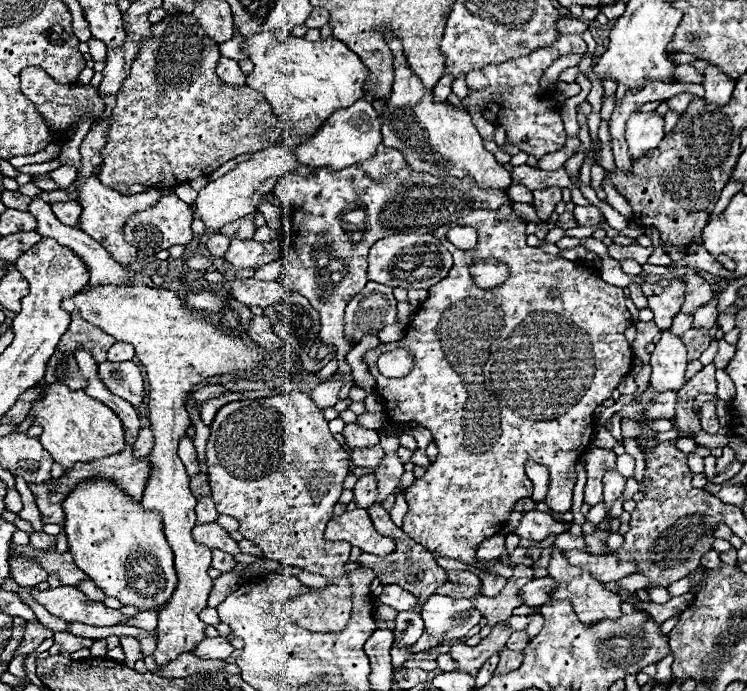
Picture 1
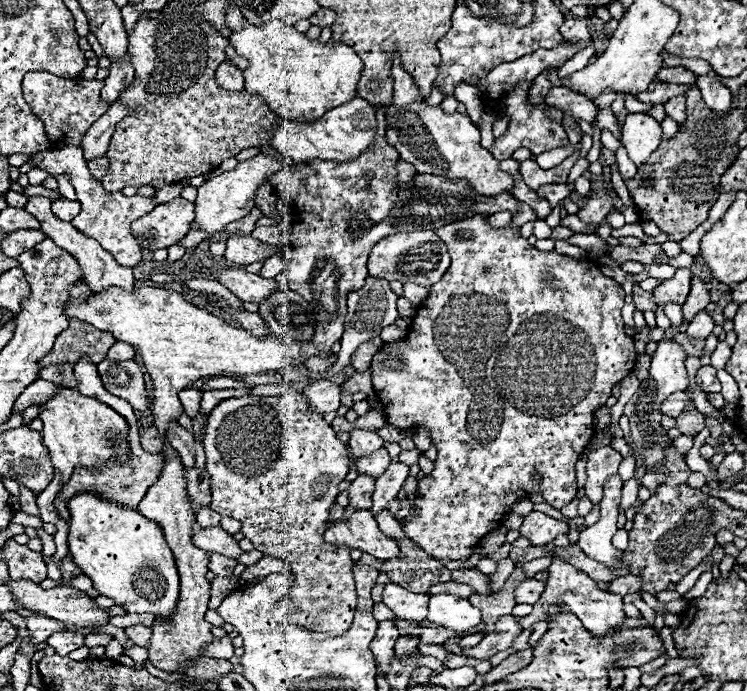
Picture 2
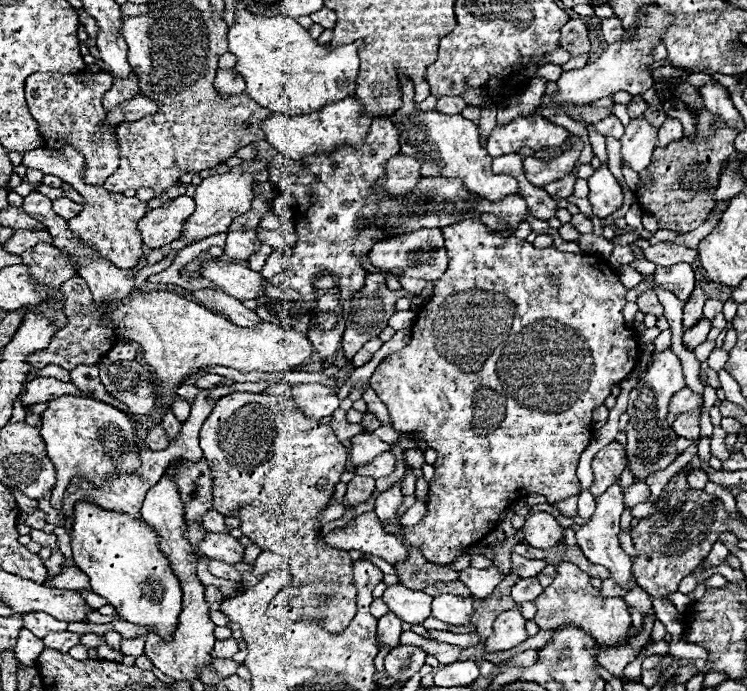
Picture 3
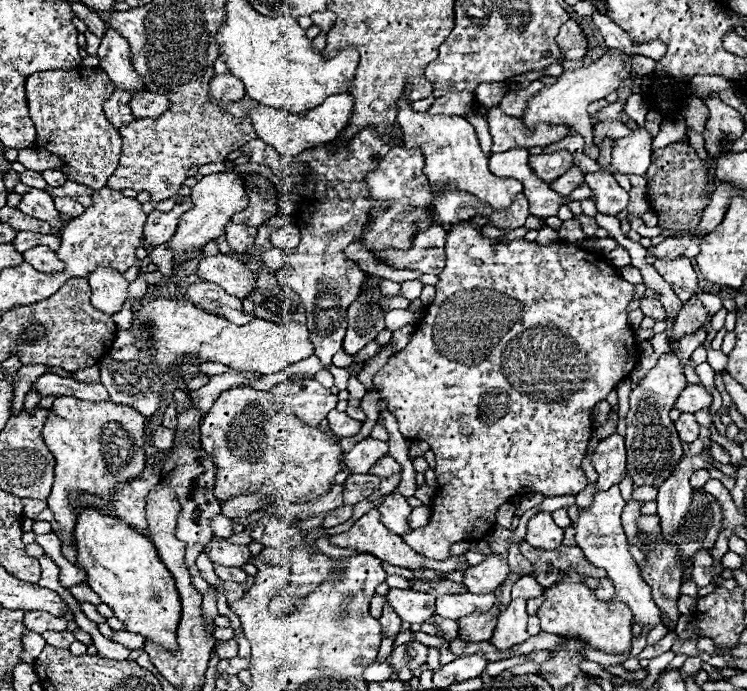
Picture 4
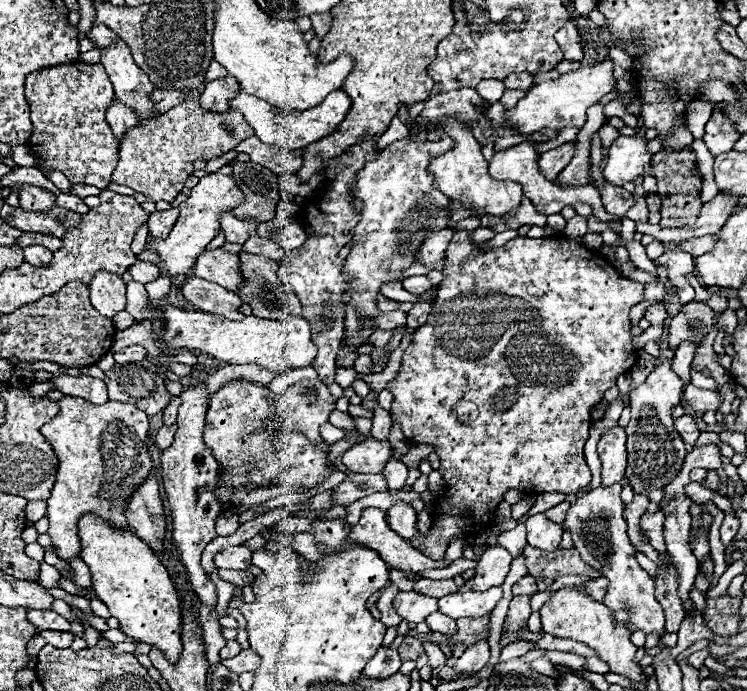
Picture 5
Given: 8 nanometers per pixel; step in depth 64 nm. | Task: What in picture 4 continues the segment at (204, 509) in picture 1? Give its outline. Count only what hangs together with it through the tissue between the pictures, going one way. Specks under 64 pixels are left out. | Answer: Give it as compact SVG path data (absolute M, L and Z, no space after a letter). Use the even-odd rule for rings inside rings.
M224 514L214 516L212 522L210 522L210 526L212 526L214 536L220 536L220 538L228 538L228 536L232 536L232 528L234 528L234 526L232 526L232 520L226 518Z

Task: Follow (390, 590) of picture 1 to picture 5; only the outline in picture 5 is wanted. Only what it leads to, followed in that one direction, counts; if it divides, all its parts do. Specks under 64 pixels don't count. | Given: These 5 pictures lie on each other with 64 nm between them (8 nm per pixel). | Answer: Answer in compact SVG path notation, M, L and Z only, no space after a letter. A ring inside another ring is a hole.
M398 592L394 596L394 608L396 612L408 620L408 622L424 622L432 612L436 612L436 598L430 598L430 596L424 596L420 592Z

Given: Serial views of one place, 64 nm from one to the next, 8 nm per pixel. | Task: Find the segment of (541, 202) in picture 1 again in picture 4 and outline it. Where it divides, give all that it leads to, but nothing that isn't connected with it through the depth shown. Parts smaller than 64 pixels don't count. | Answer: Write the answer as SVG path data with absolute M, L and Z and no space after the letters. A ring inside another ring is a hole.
M574 164L564 176L556 178L556 180L550 184L550 188L556 190L560 196L568 196L568 194L570 194L578 184L582 184L582 182L584 182L584 176L582 176L580 168Z

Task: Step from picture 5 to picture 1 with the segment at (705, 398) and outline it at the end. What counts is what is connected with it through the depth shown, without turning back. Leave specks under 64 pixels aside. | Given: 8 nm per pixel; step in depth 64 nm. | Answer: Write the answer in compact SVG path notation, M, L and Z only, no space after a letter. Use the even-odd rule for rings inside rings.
M662 392L644 408L646 420L662 420L662 418L674 418L676 408L676 392Z

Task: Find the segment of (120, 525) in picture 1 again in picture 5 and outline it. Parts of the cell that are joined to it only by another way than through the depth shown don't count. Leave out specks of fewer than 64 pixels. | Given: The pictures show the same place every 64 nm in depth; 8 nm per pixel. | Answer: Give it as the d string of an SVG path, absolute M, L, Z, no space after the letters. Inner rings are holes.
M94 514L80 518L78 536L82 546L80 558L92 574L92 590L108 606L112 616L118 618L120 630L142 644L160 648L170 662L176 662L182 652L180 598L156 552L134 532L120 530Z

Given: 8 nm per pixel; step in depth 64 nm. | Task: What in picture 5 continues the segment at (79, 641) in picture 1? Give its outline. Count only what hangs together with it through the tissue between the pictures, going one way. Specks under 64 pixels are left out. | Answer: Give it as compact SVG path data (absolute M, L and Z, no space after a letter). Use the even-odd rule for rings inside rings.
M44 630L40 636L46 640L46 644L52 644L54 648L70 648L74 636L70 632L54 632L54 630Z

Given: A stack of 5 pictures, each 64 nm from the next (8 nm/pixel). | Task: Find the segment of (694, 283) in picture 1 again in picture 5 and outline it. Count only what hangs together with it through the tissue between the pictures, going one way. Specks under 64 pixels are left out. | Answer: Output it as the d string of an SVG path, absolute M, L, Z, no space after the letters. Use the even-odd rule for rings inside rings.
M688 302L678 312L678 316L670 322L670 334L668 334L668 348L676 350L682 340L696 340L700 342L712 328L714 310L702 302Z

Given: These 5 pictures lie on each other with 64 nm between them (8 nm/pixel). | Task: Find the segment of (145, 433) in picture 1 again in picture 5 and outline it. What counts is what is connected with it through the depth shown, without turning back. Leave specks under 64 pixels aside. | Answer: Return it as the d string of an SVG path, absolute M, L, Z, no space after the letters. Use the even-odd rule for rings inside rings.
M162 426L156 434L156 444L166 450L172 442L174 442L174 432L176 432L176 426Z

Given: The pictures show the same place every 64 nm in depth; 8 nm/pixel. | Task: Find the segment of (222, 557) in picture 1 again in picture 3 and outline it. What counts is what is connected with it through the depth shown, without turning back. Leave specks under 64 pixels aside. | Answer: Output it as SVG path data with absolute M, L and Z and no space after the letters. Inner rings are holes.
M209 560L209 571L218 576L218 578L224 578L224 580L234 580L234 582L240 582L242 580L242 574L232 566L232 564L226 564L222 560Z

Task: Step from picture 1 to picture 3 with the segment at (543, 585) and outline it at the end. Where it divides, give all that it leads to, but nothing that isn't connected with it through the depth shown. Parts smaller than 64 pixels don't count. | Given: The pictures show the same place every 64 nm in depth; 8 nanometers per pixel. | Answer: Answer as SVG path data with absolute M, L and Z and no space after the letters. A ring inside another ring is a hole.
M522 578L512 586L512 598L514 602L534 602L536 596L540 596L544 588L538 584L536 578Z

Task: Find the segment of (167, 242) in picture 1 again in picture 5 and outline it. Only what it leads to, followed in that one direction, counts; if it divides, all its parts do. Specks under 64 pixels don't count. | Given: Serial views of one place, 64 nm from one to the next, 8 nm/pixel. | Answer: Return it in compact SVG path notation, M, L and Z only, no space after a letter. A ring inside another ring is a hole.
M170 208L164 212L152 212L148 218L148 230L152 238L166 238L170 234L170 228L174 228L176 224L176 216L178 216L178 208Z

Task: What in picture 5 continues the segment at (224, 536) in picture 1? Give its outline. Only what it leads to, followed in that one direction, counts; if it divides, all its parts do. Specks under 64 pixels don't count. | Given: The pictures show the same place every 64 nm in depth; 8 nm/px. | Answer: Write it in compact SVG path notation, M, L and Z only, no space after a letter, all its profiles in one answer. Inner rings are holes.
M232 546L226 550L220 550L214 554L214 564L218 568L230 568L230 570L248 570L252 550L246 546Z

